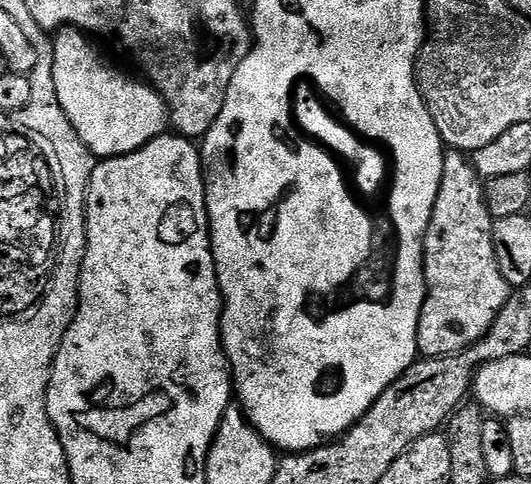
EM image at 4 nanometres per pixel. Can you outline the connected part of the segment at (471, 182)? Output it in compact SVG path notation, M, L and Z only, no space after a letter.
M445 151L438 198L434 202L434 214L430 214L430 226L424 235L424 305L418 318L417 353L429 351L428 340L444 340L448 347L445 349L452 354L464 351L488 333L490 326L494 326L494 318L498 318L498 310L506 306L510 289L506 278L502 278L502 270L494 254L492 222L484 197L484 180L476 173L471 159L462 152Z

